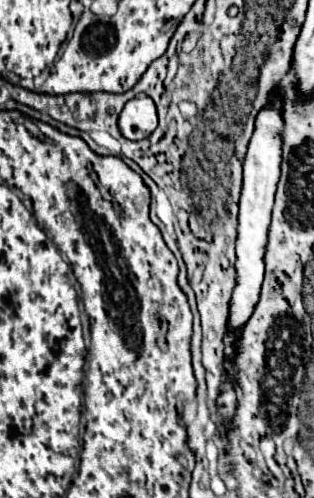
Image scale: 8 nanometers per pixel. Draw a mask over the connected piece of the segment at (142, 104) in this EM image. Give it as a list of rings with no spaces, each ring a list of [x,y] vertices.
[[[140,94],[138,98],[132,98],[124,106],[118,124],[120,124],[122,134],[128,140],[148,138],[158,126],[158,114],[156,114],[154,100],[146,94]]]

